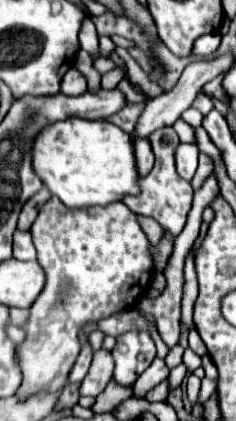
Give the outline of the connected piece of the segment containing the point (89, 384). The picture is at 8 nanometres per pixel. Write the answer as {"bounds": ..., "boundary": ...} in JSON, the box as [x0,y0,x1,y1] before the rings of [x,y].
{"bounds":[80,349,114,397],"boundary":[[[98,349],[94,353],[90,371],[86,373],[86,377],[80,383],[80,395],[98,397],[104,391],[104,387],[108,385],[108,381],[112,379],[112,369],[114,369],[112,353],[106,349]]]}

